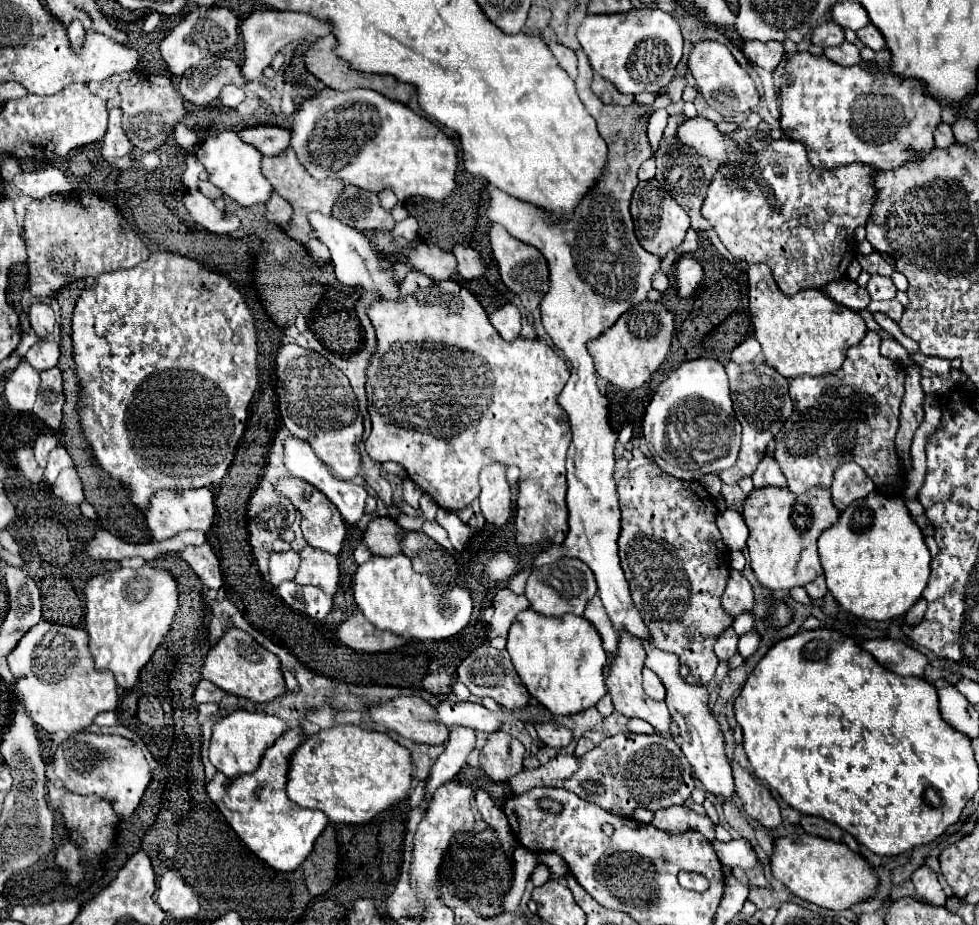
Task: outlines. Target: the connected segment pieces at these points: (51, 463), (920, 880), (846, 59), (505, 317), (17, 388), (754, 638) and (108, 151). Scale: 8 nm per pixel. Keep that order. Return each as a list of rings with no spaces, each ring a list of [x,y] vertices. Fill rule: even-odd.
[[[55,447],[51,453],[49,453],[49,461],[47,461],[47,467],[45,467],[45,481],[47,483],[53,483],[57,479],[57,475],[65,469],[73,465],[69,453],[65,451],[65,447]]]
[[[927,865],[919,867],[919,869],[913,873],[911,881],[913,881],[913,885],[915,885],[915,889],[917,889],[917,895],[919,895],[921,899],[925,899],[925,901],[929,901],[929,903],[933,903],[933,905],[943,905],[943,903],[945,903],[947,897],[945,897],[943,889],[941,889],[941,885],[939,885],[939,881],[937,881],[937,875],[935,875],[933,869],[929,869]]]
[[[841,43],[839,47],[829,47],[825,49],[823,53],[829,61],[837,63],[837,65],[843,65],[843,67],[849,67],[849,65],[857,65],[861,61],[859,57],[859,47],[853,45],[853,43]]]
[[[507,303],[501,309],[489,313],[489,321],[491,325],[497,329],[497,333],[505,339],[505,341],[513,341],[519,337],[521,331],[521,313],[515,305]]]
[[[21,361],[17,369],[5,383],[5,397],[11,409],[31,411],[39,389],[39,371],[35,371],[27,361]]]
[[[755,631],[745,633],[745,635],[739,639],[739,655],[747,661],[747,659],[757,651],[759,641],[761,641],[761,637],[759,637]]]
[[[115,107],[109,111],[109,125],[101,141],[101,155],[103,159],[111,159],[111,157],[125,157],[129,153],[131,153],[131,143],[121,129],[121,109]]]

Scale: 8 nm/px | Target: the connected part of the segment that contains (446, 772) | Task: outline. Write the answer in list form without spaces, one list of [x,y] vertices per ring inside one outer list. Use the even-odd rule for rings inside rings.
[[[451,729],[447,747],[431,769],[431,775],[427,781],[427,801],[443,783],[451,781],[463,769],[467,755],[473,751],[473,745],[475,745],[473,729]]]

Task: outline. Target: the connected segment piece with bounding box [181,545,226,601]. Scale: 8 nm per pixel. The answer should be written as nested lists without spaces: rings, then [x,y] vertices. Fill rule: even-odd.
[[[209,545],[187,547],[185,551],[181,551],[181,557],[191,565],[191,569],[203,581],[205,587],[217,592],[217,601],[223,601],[226,597],[225,581],[220,561],[215,557],[213,549]]]

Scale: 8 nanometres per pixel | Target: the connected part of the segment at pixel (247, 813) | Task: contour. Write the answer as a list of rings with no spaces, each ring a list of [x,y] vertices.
[[[301,725],[293,727],[289,733],[279,737],[271,749],[261,757],[259,767],[253,773],[239,777],[225,777],[215,773],[209,783],[209,797],[225,815],[227,823],[233,827],[237,837],[271,869],[289,873],[295,871],[311,853],[315,839],[323,833],[329,819],[321,811],[301,809],[289,801],[285,793],[285,773],[293,749],[303,741]]]

